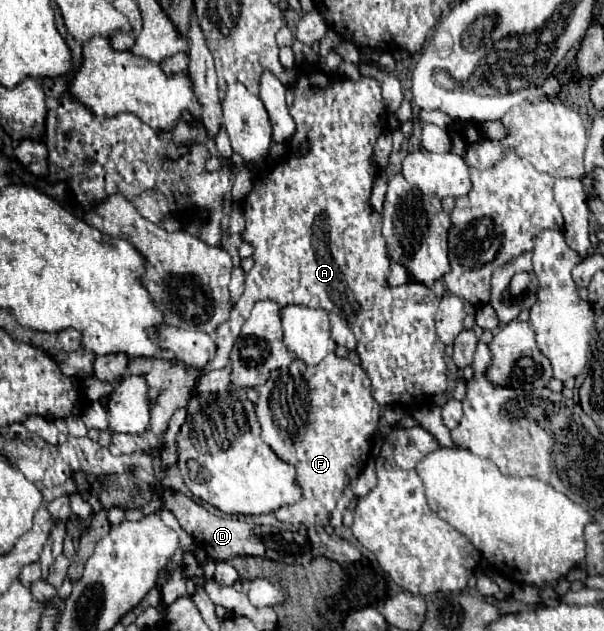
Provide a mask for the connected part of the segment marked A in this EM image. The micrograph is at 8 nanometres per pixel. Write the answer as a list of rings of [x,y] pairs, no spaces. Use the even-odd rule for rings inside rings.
[[[313,70],[309,74],[301,74],[293,90],[295,100],[289,112],[297,124],[297,130],[289,138],[289,162],[285,160],[275,168],[261,172],[253,180],[253,190],[243,202],[247,228],[241,238],[253,244],[255,266],[251,272],[247,272],[245,292],[233,306],[229,320],[215,334],[215,358],[201,370],[205,372],[227,366],[229,352],[255,302],[275,300],[279,306],[297,304],[345,314],[349,328],[357,336],[357,354],[361,358],[361,366],[371,380],[371,396],[379,406],[409,404],[411,392],[417,402],[427,400],[447,388],[447,366],[444,361],[446,346],[435,334],[439,298],[423,284],[405,284],[399,288],[391,288],[387,284],[391,262],[385,238],[381,234],[381,212],[373,210],[369,204],[373,180],[377,176],[377,166],[373,164],[373,146],[387,122],[381,86],[375,78],[367,76],[349,80],[331,78],[319,70]],[[305,140],[309,140],[309,150],[307,154],[301,154],[299,146]]]

